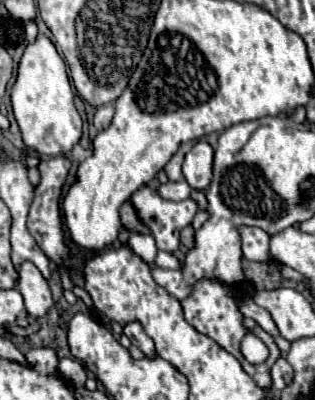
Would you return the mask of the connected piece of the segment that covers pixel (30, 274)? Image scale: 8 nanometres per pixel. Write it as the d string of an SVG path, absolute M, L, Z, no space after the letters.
M25 261L25 265L21 265L19 269L17 289L23 295L25 309L31 317L43 317L53 307L51 289L45 277L41 277L41 273L37 273L37 267L29 265L29 261Z

